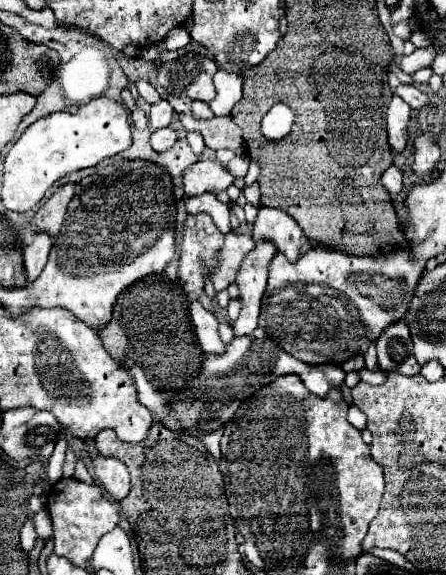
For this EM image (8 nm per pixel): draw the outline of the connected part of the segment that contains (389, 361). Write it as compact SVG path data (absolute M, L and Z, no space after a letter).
M403 320L393 322L379 338L377 338L377 358L381 370L397 370L405 376L419 374L421 366L413 356L413 342L409 328Z

